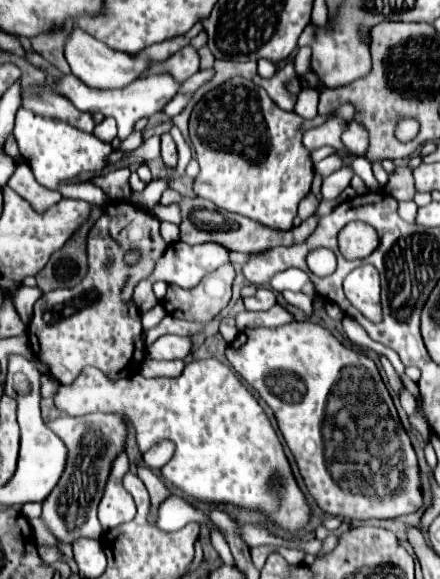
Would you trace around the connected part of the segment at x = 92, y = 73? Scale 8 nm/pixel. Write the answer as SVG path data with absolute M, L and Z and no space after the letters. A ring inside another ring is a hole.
M197 22L188 33L180 35L180 37L174 37L174 39L168 39L168 41L162 41L162 43L156 43L148 49L142 49L138 53L124 53L124 51L116 51L112 47L108 47L106 43L98 41L96 37L84 33L82 29L74 29L66 41L66 47L64 47L64 53L66 53L66 61L72 69L72 75L76 75L82 83L86 83L88 87L92 89L122 89L126 85L130 85L132 81L136 81L138 77L142 77L152 63L160 63L160 61L166 61L170 55L174 55L180 47L188 45L192 38L198 35L203 26L200 22Z

